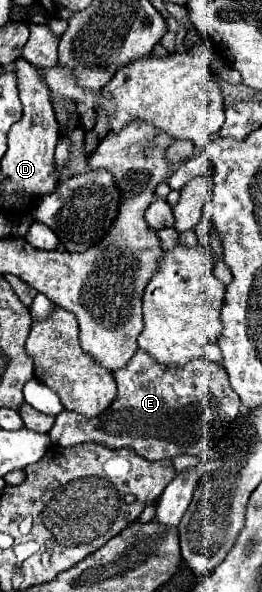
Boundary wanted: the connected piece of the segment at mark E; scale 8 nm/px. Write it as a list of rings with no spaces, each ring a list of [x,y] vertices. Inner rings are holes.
[[[137,350],[131,358],[129,366],[117,370],[113,374],[117,380],[117,398],[111,402],[107,412],[103,416],[85,418],[75,412],[63,410],[57,417],[53,428],[49,432],[49,438],[53,444],[59,446],[75,446],[81,442],[97,442],[107,444],[109,448],[133,448],[135,454],[147,458],[147,460],[163,460],[163,458],[175,458],[181,454],[205,454],[217,444],[217,438],[229,430],[231,422],[239,416],[241,400],[229,386],[225,368],[209,362],[205,358],[197,358],[193,362],[187,362],[185,366],[161,366],[159,362],[153,362],[145,354],[145,350]]]

